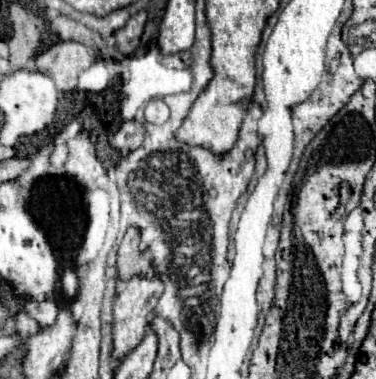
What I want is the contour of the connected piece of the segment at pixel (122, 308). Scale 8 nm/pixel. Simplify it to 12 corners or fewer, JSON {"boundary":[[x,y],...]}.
{"boundary":[[159,274],[119,282],[113,354],[123,358],[145,336],[165,290]]}

